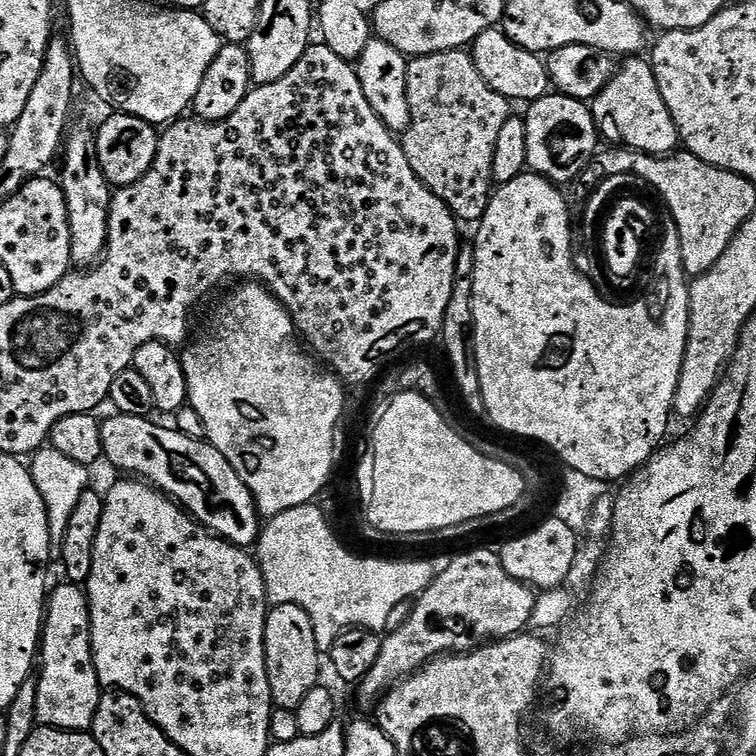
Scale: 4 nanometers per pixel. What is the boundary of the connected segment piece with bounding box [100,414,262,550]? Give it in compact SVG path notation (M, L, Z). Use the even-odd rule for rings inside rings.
M112 414L112 417L101 423L102 446L104 447L103 459L109 460L120 474L127 474L132 478L139 478L160 489L164 495L175 500L189 516L193 516L202 527L213 532L215 536L221 536L223 540L229 540L245 550L251 549L260 538L262 517L256 511L256 499L250 494L250 490L238 478L234 466L226 462L226 458L207 439L195 440L186 438L186 434L177 432L175 427L163 428L155 424L155 419L147 416L125 416Z

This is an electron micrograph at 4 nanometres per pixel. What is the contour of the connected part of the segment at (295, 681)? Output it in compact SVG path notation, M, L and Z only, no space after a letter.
M278 604L269 607L268 617L266 618L266 630L264 631L264 657L266 658L266 674L270 682L270 694L272 702L276 708L295 709L321 683L320 680L320 656L322 660L322 650L318 642L314 642L314 626L306 614L293 604Z

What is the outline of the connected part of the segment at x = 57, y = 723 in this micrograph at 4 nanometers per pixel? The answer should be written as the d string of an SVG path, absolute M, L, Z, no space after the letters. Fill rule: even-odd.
M61 582L46 597L44 627L38 649L36 723L67 732L88 732L102 695L92 657L92 623L88 593L79 584Z

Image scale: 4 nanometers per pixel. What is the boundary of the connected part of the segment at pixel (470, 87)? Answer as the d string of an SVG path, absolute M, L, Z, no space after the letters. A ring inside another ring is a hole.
M459 48L409 59L406 94L410 102L410 126L402 134L402 143L414 174L435 196L446 202L457 221L479 222L492 201L494 146L498 143L498 133L508 121L510 101L498 94L498 90L486 86L486 78L478 74L471 51Z

